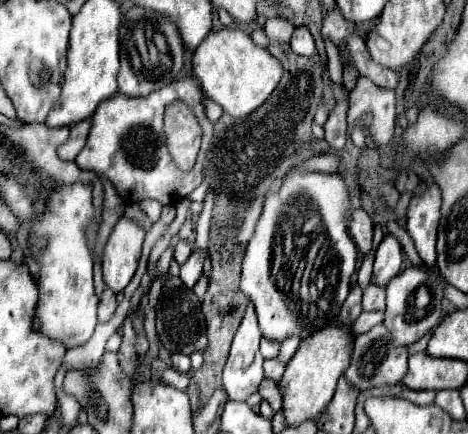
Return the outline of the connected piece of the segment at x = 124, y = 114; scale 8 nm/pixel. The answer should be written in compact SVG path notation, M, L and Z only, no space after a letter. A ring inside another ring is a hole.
M194 77L172 81L172 85L166 85L164 89L158 89L156 93L150 93L146 97L124 97L122 93L116 93L108 101L102 101L92 115L90 137L86 147L76 157L76 163L82 169L94 169L102 177L106 177L126 202L138 202L131 196L132 191L136 199L158 199L162 205L176 205L182 197L190 195L202 183L202 165L212 141L212 123L204 113L202 101L204 93ZM174 101L186 103L202 125L202 147L192 171L174 173L172 159L164 143L164 109Z

